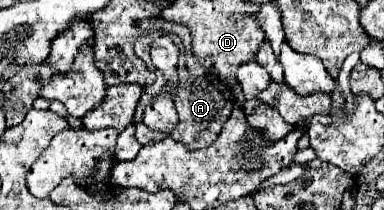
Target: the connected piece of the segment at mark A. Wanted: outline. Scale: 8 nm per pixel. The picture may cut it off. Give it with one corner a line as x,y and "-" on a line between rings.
181,53
179,57
179,67
177,67
177,95
173,97
175,101
175,109
179,113
179,125
175,127
175,131
171,133
171,137
179,143
183,143
185,147
189,147
191,151
197,149
205,149
209,147
221,133
225,121
231,115
231,109
235,105
233,99
233,91
229,87
223,87
223,83
219,83
217,75
201,75
201,77
193,77
187,69
185,69
185,57

